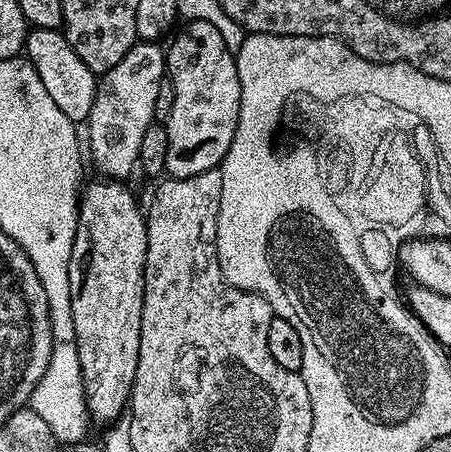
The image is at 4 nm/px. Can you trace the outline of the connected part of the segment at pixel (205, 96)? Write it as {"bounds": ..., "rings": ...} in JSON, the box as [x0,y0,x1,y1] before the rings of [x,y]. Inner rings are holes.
{"bounds":[165,20,240,179],"rings":[[[190,20],[183,25],[185,28],[176,36],[176,41],[172,45],[167,45],[166,55],[167,63],[170,65],[170,83],[174,90],[174,106],[170,106],[170,118],[167,122],[168,141],[166,142],[166,166],[165,173],[171,179],[178,178],[194,178],[194,174],[202,174],[211,168],[219,168],[221,162],[226,158],[226,154],[230,150],[230,142],[234,142],[234,130],[238,127],[238,110],[240,109],[240,83],[238,82],[238,66],[233,49],[228,49],[228,36],[219,33],[218,27],[204,20]]]}

